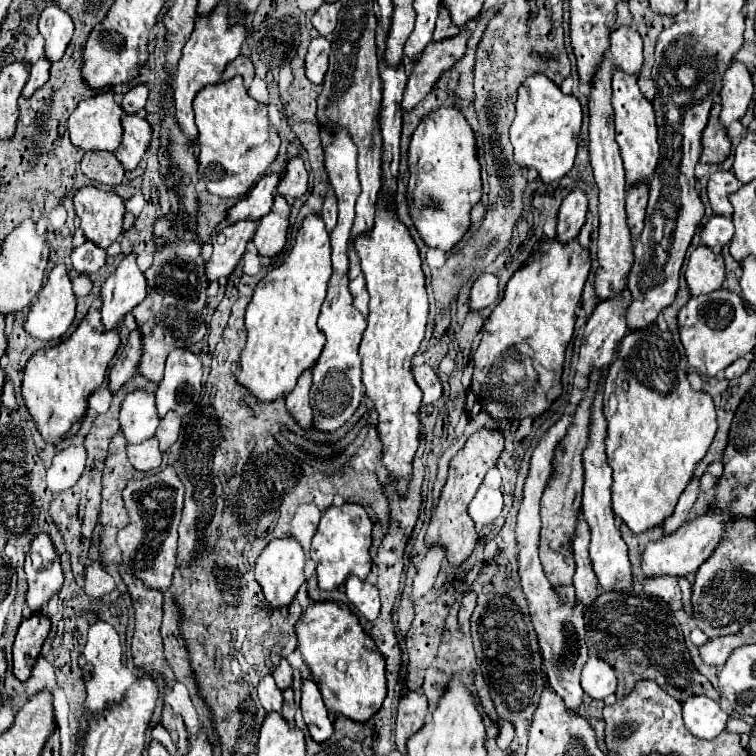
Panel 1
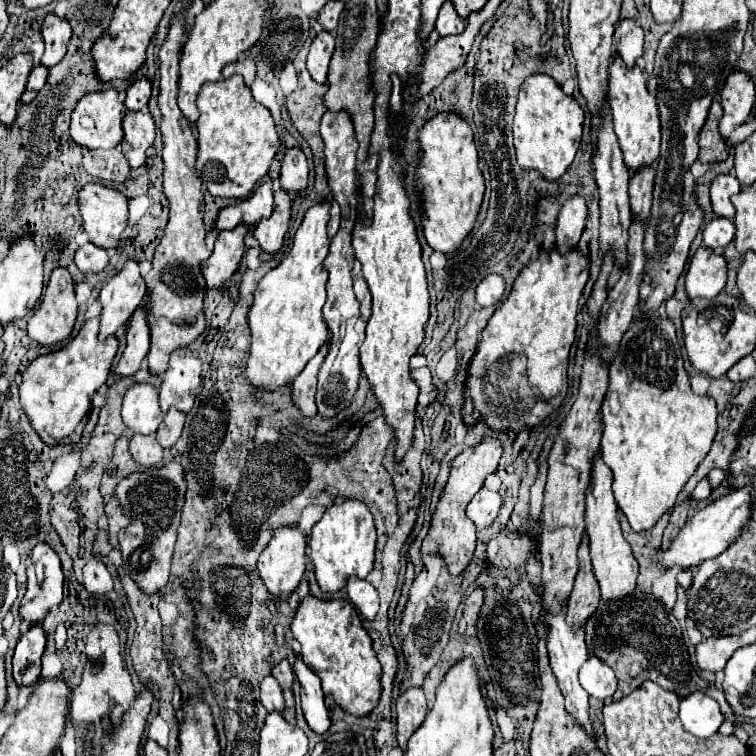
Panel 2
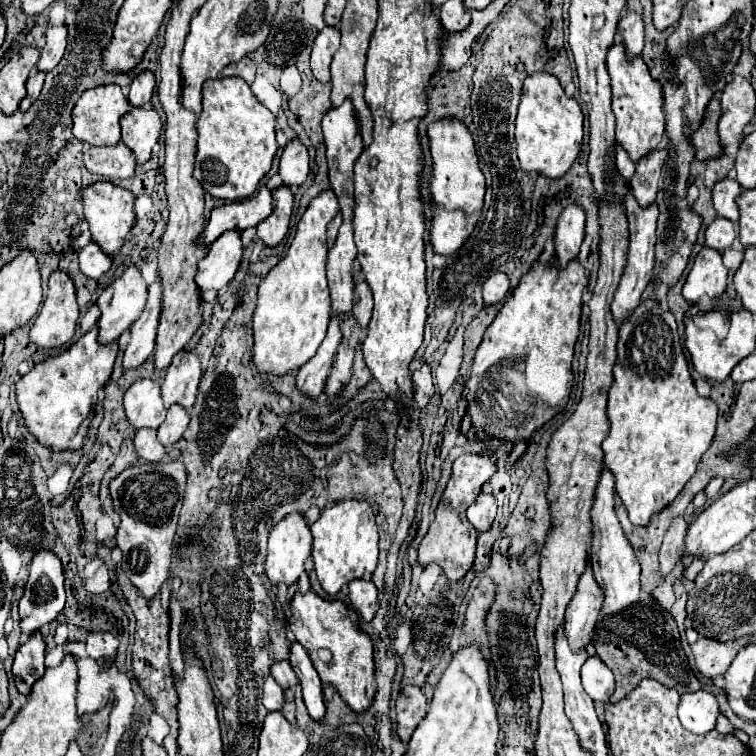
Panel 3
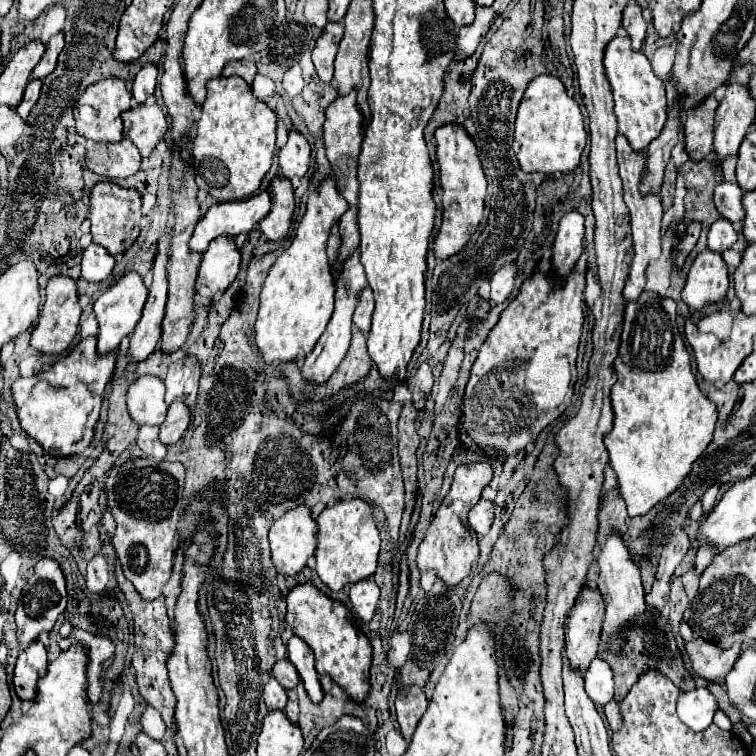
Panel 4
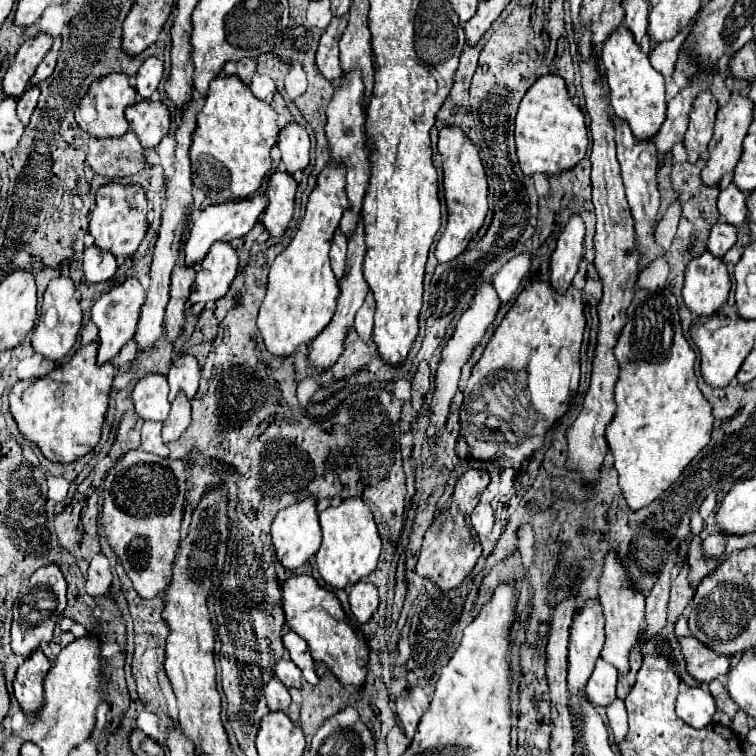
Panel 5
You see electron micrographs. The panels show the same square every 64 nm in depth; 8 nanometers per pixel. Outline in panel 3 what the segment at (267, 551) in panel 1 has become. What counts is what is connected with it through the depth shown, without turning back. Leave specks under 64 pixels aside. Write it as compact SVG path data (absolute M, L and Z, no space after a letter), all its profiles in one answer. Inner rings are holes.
M300 512L288 514L286 520L280 520L270 530L270 536L268 536L268 556L266 556L266 576L270 578L272 584L280 584L280 582L292 584L304 572L304 562L306 562L306 558L310 554L312 554L310 524L306 522L304 514L300 514Z

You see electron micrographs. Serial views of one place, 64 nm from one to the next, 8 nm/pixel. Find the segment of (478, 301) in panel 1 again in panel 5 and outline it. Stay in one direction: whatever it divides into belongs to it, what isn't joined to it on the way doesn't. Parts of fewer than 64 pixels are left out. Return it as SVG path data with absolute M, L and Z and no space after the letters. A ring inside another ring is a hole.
M528 252L514 256L512 260L508 260L502 266L502 270L494 278L494 288L502 302L508 302L514 296L522 278L528 276L530 270L532 270L532 254L528 254Z

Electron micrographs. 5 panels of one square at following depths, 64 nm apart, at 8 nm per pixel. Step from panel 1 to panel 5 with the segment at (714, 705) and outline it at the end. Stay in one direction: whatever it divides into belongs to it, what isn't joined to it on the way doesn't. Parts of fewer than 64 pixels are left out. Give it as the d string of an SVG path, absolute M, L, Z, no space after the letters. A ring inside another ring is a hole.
M682 686L676 700L676 714L694 728L704 728L712 722L716 712L714 698L700 686Z

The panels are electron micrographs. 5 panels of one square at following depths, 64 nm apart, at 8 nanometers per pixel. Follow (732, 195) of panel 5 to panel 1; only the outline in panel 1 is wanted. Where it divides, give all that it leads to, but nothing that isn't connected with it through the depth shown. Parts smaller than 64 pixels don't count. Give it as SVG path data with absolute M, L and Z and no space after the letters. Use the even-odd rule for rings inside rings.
M714 172L710 176L708 182L708 198L710 198L710 206L714 210L714 214L718 216L732 216L732 204L728 200L728 196L732 192L736 192L742 184L736 180L736 176L732 172Z

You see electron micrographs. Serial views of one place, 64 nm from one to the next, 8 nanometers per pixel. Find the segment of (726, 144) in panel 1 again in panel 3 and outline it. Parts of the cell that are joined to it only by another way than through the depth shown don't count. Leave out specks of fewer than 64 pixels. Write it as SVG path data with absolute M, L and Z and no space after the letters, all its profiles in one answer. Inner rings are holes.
M716 98L710 100L708 110L704 112L704 120L696 132L692 132L692 146L696 148L696 160L708 160L722 154L716 124L720 118L720 102Z

